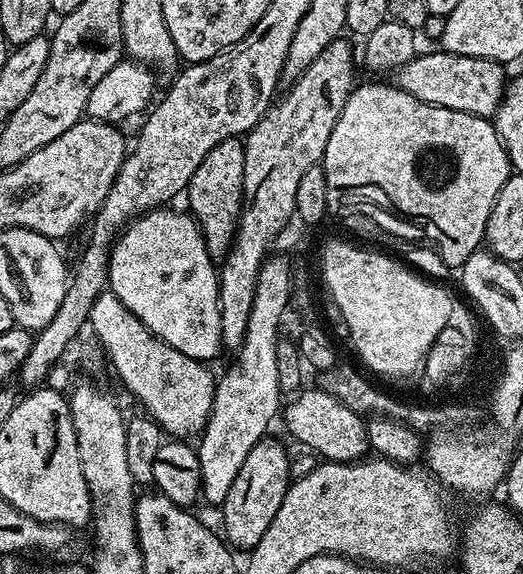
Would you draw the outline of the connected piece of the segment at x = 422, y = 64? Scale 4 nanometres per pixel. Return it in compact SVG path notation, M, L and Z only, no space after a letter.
M436 49L428 55L416 54L414 59L394 72L393 83L405 93L417 97L417 101L425 101L429 105L457 109L461 113L491 119L499 110L499 104L503 102L505 94L503 71L505 71L504 64L492 59L465 57Z

